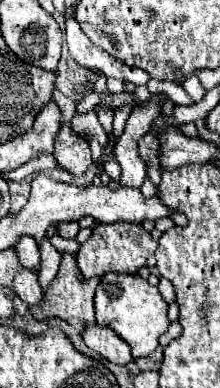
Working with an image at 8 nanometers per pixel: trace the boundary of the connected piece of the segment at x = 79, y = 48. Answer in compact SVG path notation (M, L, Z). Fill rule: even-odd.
M65 16L65 42L77 64L81 64L85 68L99 68L101 72L105 72L107 78L111 76L111 78L117 78L123 82L133 82L137 86L145 84L149 80L145 70L121 64L119 60L111 58L105 50L91 44L89 38L83 34L81 26L77 24L77 20L71 16Z

